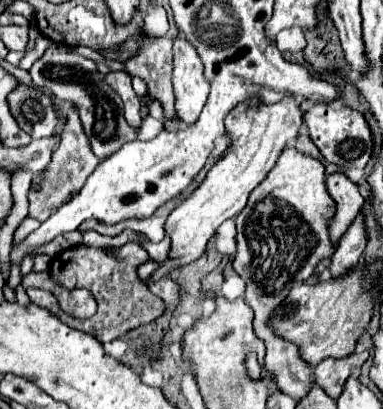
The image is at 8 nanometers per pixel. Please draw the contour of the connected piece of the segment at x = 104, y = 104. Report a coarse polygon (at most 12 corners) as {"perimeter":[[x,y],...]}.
{"perimeter":[[52,43],[32,65],[34,85],[78,107],[100,159],[154,139],[152,117],[132,129],[94,61]]}

